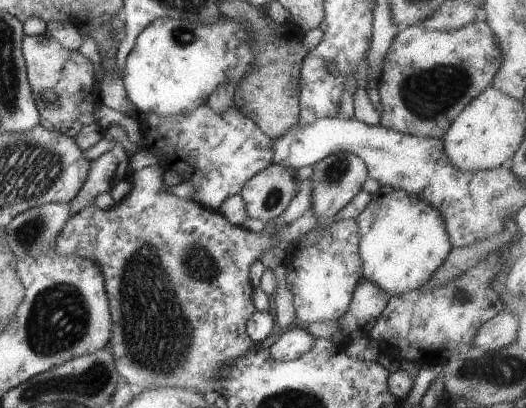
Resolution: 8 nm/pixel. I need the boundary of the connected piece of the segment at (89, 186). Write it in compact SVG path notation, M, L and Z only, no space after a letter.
M113 140L112 148L107 153L91 161L91 169L83 187L70 201L72 215L93 205L95 198L101 193L110 193L120 179L131 181L134 172L124 145Z

